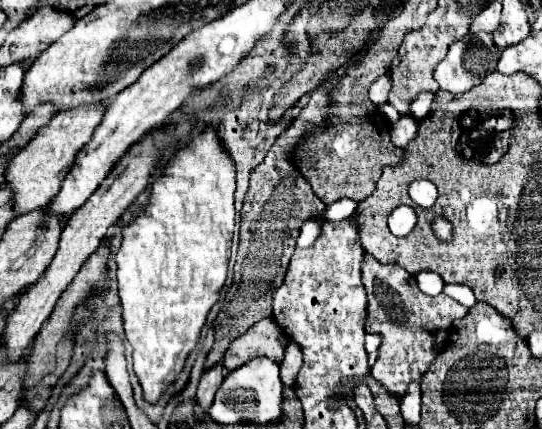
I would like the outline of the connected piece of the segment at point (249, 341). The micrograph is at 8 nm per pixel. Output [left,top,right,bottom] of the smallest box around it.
[221,318,285,370]

